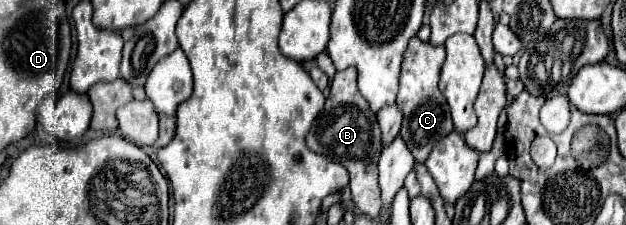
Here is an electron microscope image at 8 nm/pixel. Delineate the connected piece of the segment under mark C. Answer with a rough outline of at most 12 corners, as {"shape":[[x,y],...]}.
{"shape":[[413,36],[397,104],[401,136],[415,160],[451,134],[439,92],[445,46]]}

